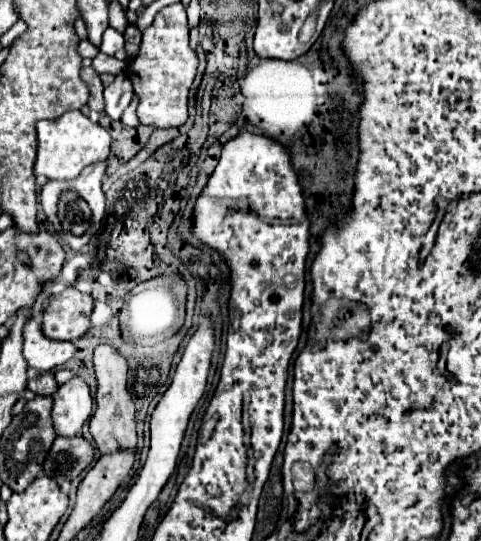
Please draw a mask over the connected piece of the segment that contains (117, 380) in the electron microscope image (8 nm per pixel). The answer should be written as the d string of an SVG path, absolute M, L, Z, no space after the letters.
M98 346L94 352L94 368L96 368L96 380L98 380L96 412L90 418L90 434L94 438L94 444L100 456L112 454L116 450L134 452L136 450L136 422L134 422L134 404L126 390L128 364L112 346Z

